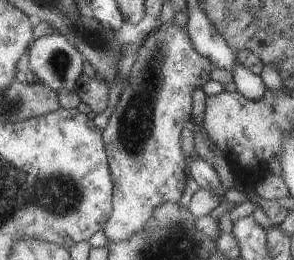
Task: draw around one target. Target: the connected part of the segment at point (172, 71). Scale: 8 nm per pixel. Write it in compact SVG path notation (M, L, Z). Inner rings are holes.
M172 21L158 23L138 47L115 110L100 130L113 184L112 210L102 229L107 241L118 242L128 238L142 228L159 204L179 201L188 176L186 161L179 147L179 131L190 119L191 91L195 87L201 88L215 67L195 51L186 28L174 25Z

